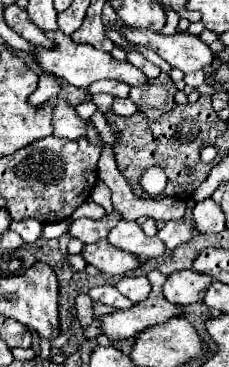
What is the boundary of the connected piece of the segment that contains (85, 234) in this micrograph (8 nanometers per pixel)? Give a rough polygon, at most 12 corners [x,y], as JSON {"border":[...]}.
{"border":[[113,210],[100,221],[74,221],[70,237],[82,243],[106,239],[120,219]]}

